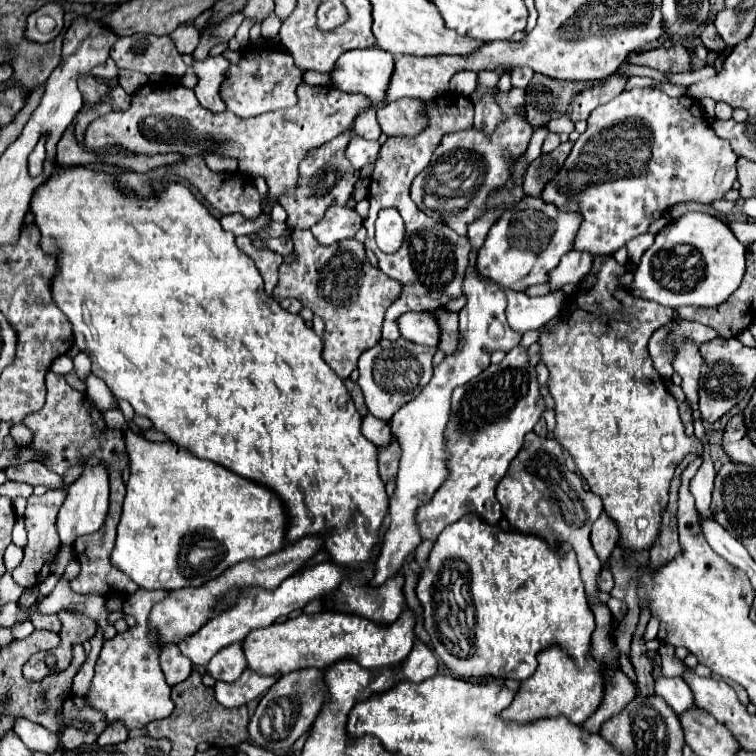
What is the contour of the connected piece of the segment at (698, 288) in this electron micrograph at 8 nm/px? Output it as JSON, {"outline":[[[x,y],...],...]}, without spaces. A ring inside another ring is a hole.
{"outline":[[[687,212],[679,220],[663,226],[655,234],[655,242],[643,254],[629,288],[635,296],[653,300],[673,310],[679,306],[719,306],[737,290],[743,272],[745,272],[745,246],[735,238],[731,228],[719,218],[709,216],[705,212]]]}

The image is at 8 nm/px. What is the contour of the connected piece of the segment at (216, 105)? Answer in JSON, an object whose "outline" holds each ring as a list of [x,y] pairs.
{"outline":[[[223,55],[208,57],[193,64],[193,70],[198,77],[195,96],[211,112],[225,110],[225,102],[219,98],[219,86],[223,84],[223,78],[227,78],[227,66],[231,64]]]}

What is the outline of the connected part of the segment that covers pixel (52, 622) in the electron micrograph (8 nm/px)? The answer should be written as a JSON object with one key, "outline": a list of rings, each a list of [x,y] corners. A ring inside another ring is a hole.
{"outline":[[[31,614],[31,622],[35,628],[43,628],[43,630],[51,630],[51,632],[59,632],[61,622],[55,614]]]}

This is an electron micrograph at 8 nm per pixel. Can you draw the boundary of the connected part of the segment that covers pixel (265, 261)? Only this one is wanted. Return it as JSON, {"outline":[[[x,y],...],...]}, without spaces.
{"outline":[[[248,236],[237,237],[237,246],[239,246],[241,252],[245,252],[255,262],[255,266],[259,268],[259,272],[265,280],[265,292],[271,294],[271,290],[277,284],[278,269],[283,264],[284,258],[269,249],[255,248]]]}

